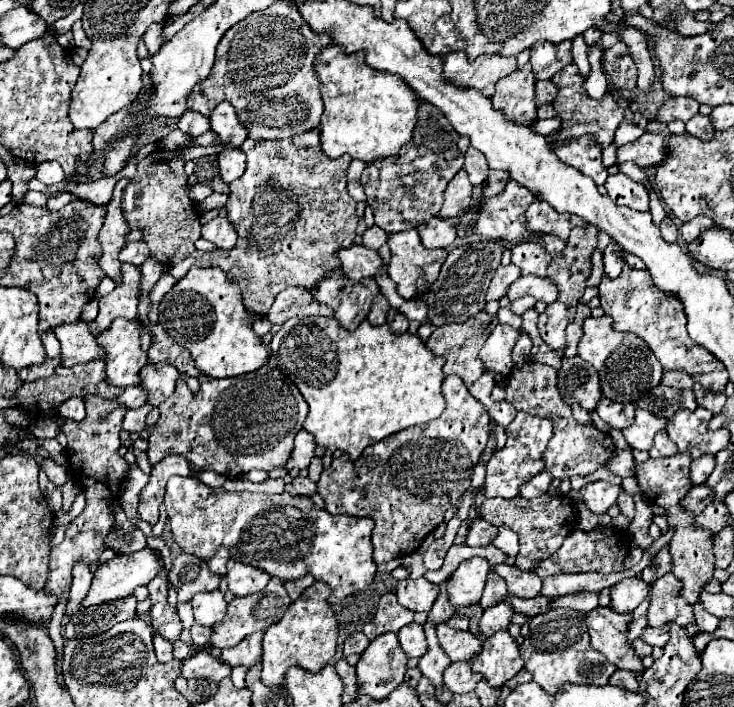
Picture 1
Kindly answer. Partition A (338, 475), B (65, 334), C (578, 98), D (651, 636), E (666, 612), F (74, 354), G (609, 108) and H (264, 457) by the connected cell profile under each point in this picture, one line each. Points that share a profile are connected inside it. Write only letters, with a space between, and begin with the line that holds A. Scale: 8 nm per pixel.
A
B F
C G
D
E
H

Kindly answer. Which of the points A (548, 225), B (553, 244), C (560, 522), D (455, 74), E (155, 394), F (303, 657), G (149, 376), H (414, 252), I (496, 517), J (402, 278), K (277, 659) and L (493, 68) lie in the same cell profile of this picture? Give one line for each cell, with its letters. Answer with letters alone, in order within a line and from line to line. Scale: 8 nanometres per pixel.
A
B
C I
D L
E G
F K
H J

